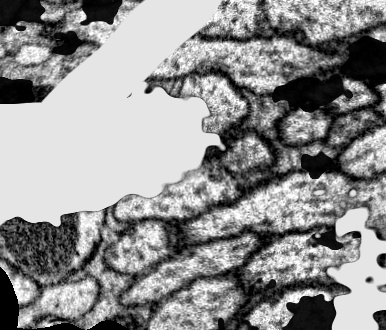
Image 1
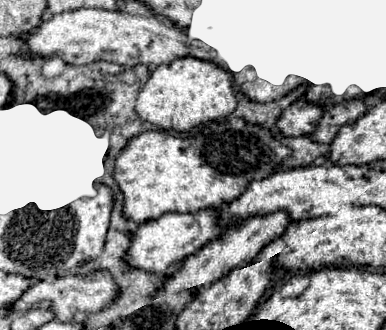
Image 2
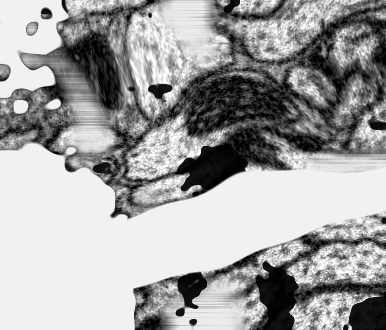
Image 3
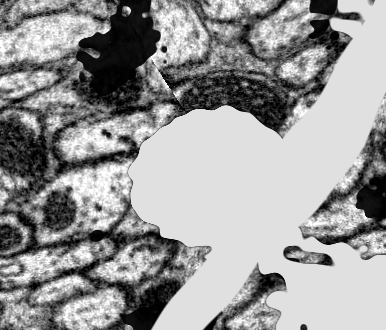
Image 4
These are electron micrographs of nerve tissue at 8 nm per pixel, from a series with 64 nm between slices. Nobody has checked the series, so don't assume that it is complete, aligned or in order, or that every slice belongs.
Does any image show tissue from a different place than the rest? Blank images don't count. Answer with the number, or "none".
none

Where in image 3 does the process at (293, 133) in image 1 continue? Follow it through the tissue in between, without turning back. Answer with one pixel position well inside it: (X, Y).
(311, 85)

